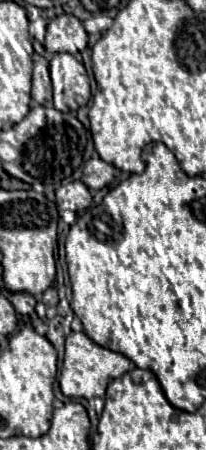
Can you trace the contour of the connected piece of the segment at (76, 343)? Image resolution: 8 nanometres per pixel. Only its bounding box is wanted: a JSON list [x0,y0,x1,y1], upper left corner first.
[61,332,131,398]

